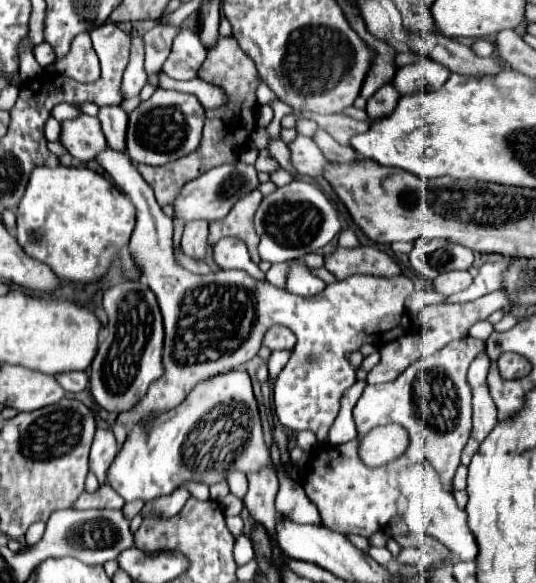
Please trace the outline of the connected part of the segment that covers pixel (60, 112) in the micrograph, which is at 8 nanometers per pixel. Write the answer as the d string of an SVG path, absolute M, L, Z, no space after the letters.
M59 103L59 105L53 107L51 115L53 115L57 121L63 121L63 119L71 119L71 117L79 115L79 111L77 111L73 105L69 105L69 103Z

